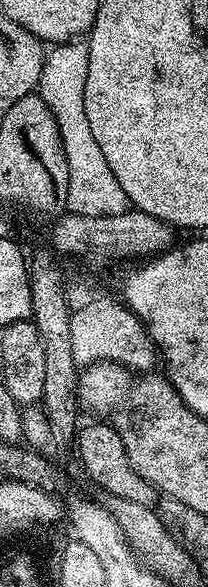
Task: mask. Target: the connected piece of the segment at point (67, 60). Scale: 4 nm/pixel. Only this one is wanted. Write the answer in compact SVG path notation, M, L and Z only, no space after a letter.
M74 38L54 43L46 51L36 91L53 111L65 145L65 157L69 167L68 211L81 212L84 216L107 216L115 212L128 212L131 205L127 194L123 194L123 186L119 186L115 174L111 174L111 166L107 166L107 158L103 158L103 150L99 150L99 142L95 142L91 134L91 125L87 123L87 110L83 110L88 61L89 45L84 39Z

